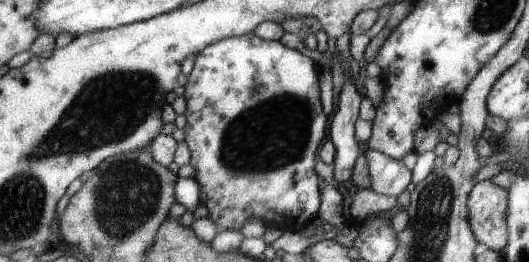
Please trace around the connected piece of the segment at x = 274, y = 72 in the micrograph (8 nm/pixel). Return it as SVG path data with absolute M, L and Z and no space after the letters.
M254 31L238 37L229 37L218 40L216 43L208 44L203 51L195 56L195 66L189 81L185 86L185 102L187 125L184 128L185 142L191 151L191 166L195 168L194 178L199 182L201 192L201 205L209 210L208 217L217 224L218 230L237 230L243 228L243 223L248 218L261 218L268 226L281 228L289 231L303 230L319 212L321 196L319 196L319 178L315 174L315 156L321 146L321 142L327 136L327 116L323 114L321 100L319 100L319 80L317 80L317 68L315 62L307 56L303 56L297 50L291 50L288 46L281 44L280 41L268 41L258 37Z

